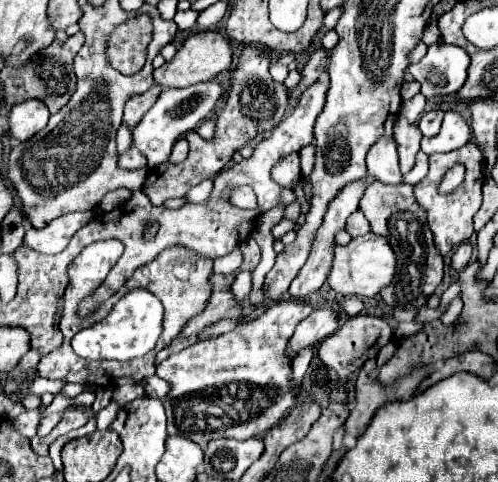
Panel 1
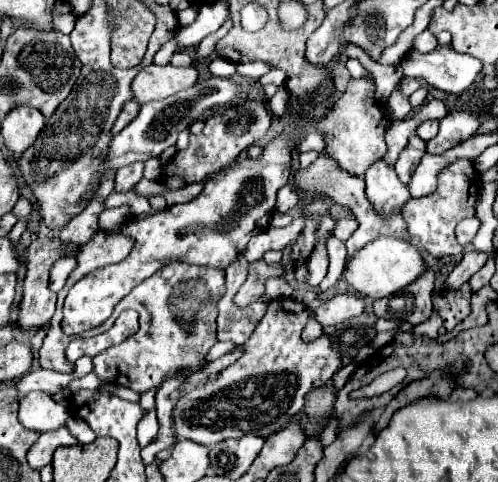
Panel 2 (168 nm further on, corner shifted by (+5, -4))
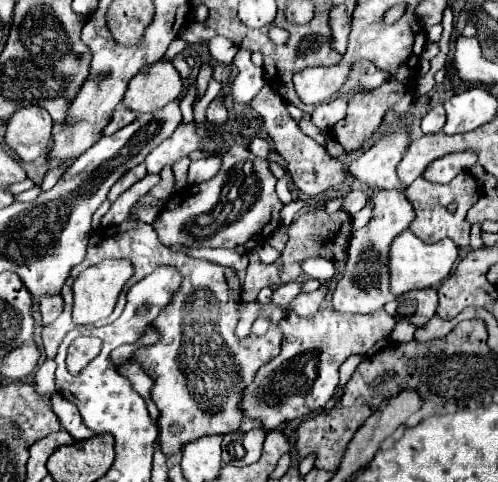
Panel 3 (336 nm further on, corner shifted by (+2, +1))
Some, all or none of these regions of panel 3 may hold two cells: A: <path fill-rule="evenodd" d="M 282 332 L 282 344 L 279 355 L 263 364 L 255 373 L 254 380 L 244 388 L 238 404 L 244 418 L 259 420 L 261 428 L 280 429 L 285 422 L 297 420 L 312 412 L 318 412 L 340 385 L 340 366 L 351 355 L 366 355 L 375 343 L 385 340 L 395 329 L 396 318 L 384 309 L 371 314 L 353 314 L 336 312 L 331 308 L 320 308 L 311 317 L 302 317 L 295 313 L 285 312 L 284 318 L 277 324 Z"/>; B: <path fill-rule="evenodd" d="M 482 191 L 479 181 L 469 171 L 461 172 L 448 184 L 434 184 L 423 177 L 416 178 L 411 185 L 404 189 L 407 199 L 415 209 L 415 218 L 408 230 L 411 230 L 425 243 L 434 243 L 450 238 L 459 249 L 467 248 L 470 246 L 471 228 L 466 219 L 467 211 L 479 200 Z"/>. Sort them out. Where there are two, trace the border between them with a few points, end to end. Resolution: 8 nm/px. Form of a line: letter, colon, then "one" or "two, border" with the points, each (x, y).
A: one
B: one

